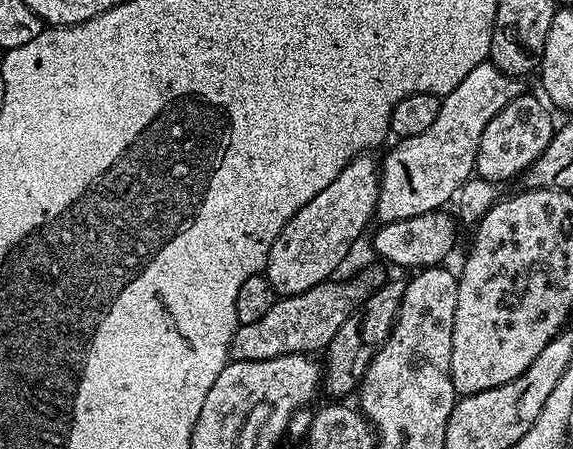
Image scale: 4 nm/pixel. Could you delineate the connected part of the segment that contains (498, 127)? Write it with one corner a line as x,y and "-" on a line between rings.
528,96
515,97
502,107
502,111
498,111
498,115
494,115
494,119
490,119
490,123
486,123
486,131
482,131
482,139
478,143
475,176
485,177
493,183
508,181
511,177
519,178
534,163
534,159
546,151
554,132
553,114
539,96

